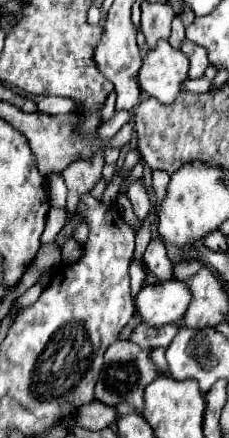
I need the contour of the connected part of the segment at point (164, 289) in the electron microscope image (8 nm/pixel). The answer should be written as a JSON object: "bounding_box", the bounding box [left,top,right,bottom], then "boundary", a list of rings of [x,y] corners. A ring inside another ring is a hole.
{"bounding_box":[137,280,191,326],"boundary":[[[169,280],[165,284],[149,284],[137,294],[137,308],[149,326],[179,324],[189,308],[191,292],[185,282]]]}

